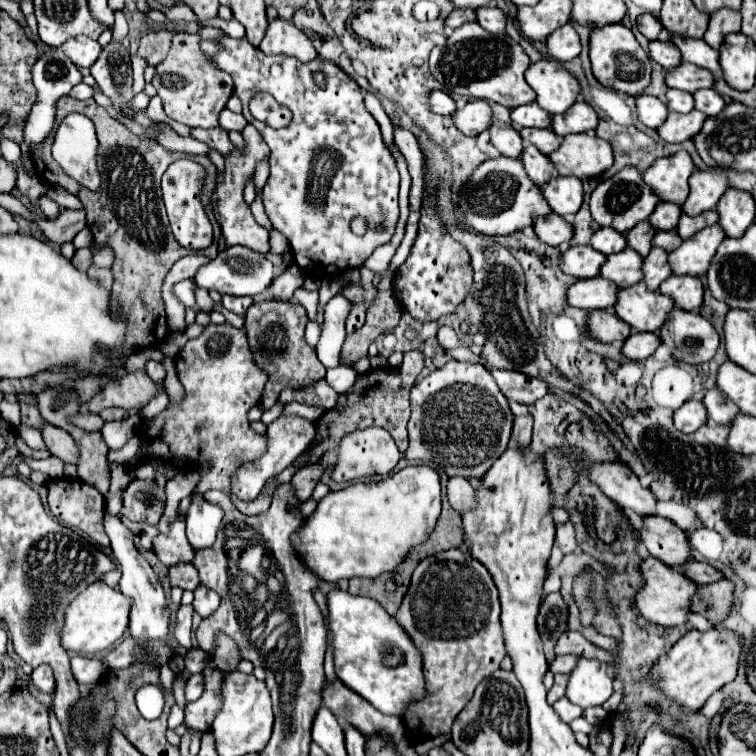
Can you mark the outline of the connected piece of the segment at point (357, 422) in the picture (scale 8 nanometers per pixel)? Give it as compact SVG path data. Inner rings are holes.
M408 351L404 357L404 363L396 369L394 367L390 371L372 369L366 375L358 375L352 389L338 397L336 407L332 411L326 411L316 421L316 437L302 453L306 457L304 465L316 465L316 463L322 465L322 459L326 459L326 443L338 443L346 433L352 433L356 429L366 429L366 427L386 429L394 437L400 453L404 453L408 447L408 435L406 435L406 423L410 417L408 393L414 387L416 377L422 371L422 367L424 367L424 355L420 351ZM370 389L372 389L372 393L370 393ZM370 395L372 395L372 399L370 399Z

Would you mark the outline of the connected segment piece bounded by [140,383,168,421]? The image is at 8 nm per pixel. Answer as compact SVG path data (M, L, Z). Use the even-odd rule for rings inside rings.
M158 383L158 395L156 395L156 397L152 397L152 401L142 409L140 417L142 417L144 421L148 421L148 419L150 419L150 417L154 417L156 413L160 413L166 405L168 405L166 389L164 389L164 385L162 385L162 383Z

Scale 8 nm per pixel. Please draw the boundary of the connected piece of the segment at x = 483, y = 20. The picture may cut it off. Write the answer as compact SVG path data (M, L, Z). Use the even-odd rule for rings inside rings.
M480 7L476 9L476 23L488 33L504 33L506 15L498 7Z

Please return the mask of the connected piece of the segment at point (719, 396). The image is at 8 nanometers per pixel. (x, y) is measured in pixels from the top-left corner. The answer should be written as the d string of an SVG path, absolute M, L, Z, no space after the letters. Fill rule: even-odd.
M718 389L706 391L702 403L708 411L708 417L714 419L718 425L728 425L734 419L734 415L738 413L738 407L732 405L732 401L728 401L728 397Z

